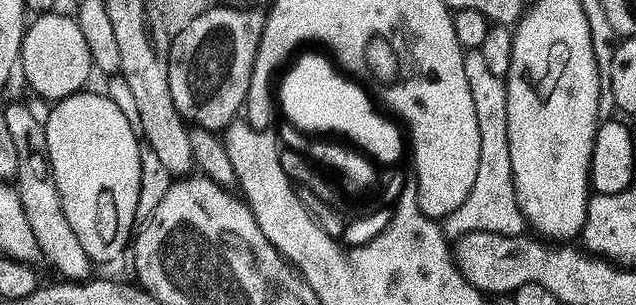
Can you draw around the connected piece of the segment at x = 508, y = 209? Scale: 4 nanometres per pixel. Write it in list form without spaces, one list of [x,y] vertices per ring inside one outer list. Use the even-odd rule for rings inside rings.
[[[471,50],[465,55],[465,78],[473,93],[473,106],[477,106],[477,127],[481,129],[481,166],[477,166],[477,182],[465,206],[453,210],[441,227],[448,237],[458,238],[484,232],[502,236],[521,236],[528,231],[527,219],[517,202],[513,158],[509,156],[509,98],[507,81],[490,73],[482,50]]]

